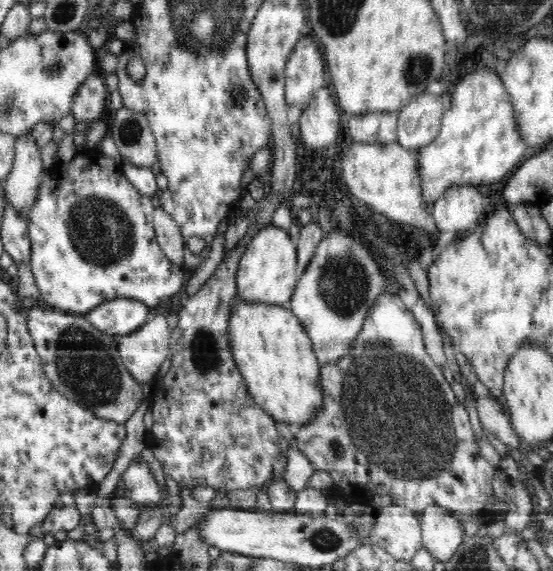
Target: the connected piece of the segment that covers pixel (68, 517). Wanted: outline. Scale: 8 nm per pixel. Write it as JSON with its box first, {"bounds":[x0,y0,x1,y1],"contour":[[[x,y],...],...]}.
{"bounds":[30,493,81,535],"contour":[[[73,493],[61,494],[52,505],[52,510],[40,524],[36,524],[30,532],[54,535],[60,531],[80,528],[81,515],[78,511]]]}

